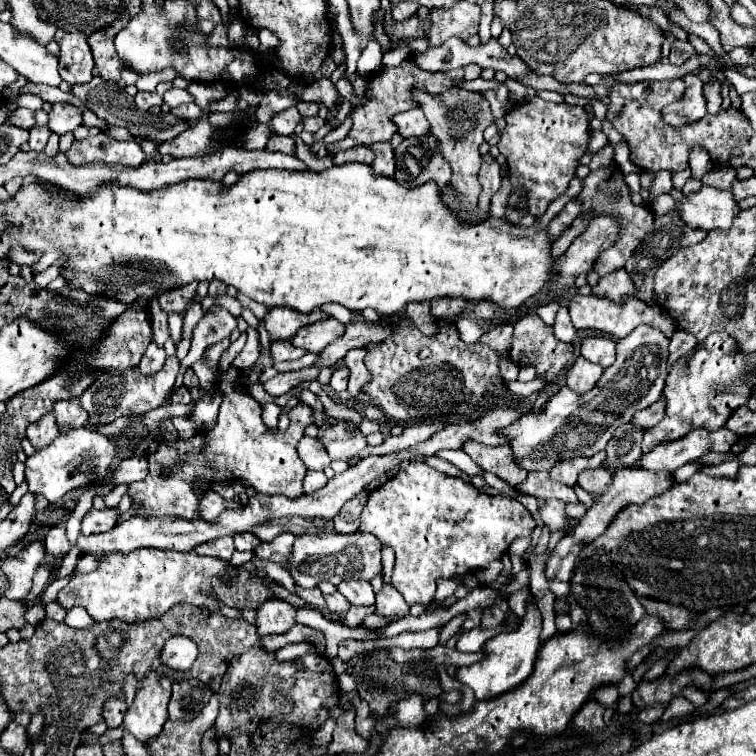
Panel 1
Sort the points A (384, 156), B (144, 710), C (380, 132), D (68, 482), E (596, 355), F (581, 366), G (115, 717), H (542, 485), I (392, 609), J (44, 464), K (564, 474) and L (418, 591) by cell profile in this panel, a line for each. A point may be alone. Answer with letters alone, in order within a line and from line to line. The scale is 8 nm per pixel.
A
B
C
D J
E
F
G
H
I
K
L

